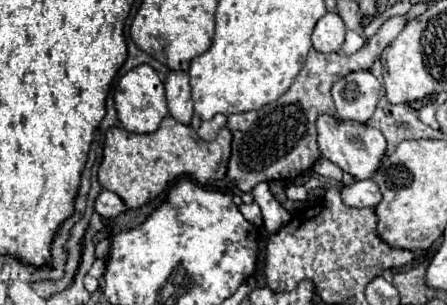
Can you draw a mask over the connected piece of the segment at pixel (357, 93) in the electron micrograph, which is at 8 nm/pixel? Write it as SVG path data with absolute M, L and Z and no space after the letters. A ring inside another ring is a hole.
M358 70L340 78L332 86L338 118L366 124L376 110L380 88L380 82L368 70Z

